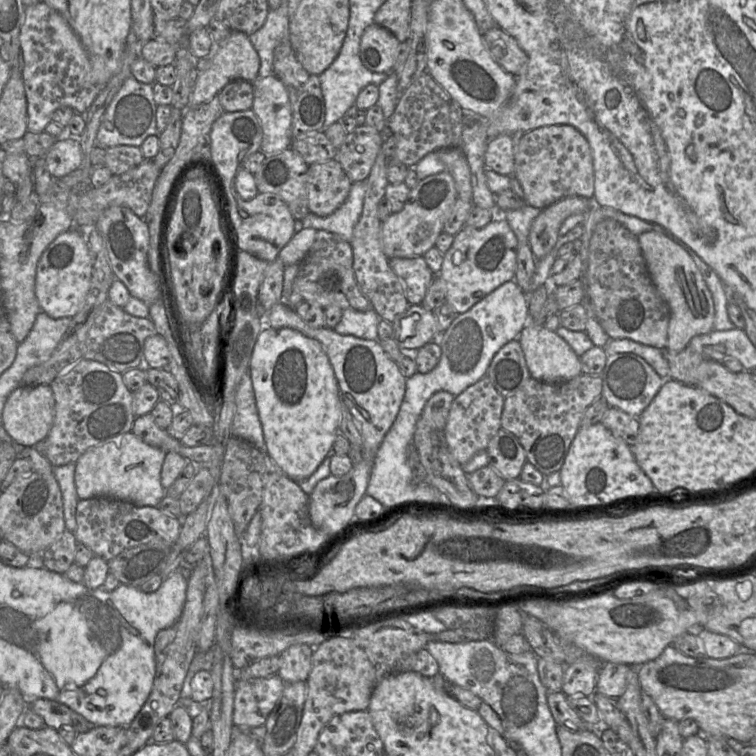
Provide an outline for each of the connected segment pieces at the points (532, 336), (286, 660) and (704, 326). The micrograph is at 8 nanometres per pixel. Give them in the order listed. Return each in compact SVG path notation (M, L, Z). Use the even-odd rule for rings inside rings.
M530 321L518 340L532 378L545 383L559 383L582 373L580 357L555 331Z
M293 645L280 655L280 668L277 673L285 684L306 682L311 671L313 648L308 645Z
M650 230L637 236L649 276L670 309L667 349L680 352L696 335L714 329L715 307L711 292L694 260L672 233Z

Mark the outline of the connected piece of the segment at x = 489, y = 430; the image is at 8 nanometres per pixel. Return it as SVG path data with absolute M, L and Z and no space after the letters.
M487 375L455 397L443 433L450 453L461 465L478 451L486 450L490 440L502 428L504 400Z

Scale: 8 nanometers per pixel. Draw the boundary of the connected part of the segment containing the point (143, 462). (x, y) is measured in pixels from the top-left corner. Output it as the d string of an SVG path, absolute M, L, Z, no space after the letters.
M132 431L89 448L75 463L75 486L79 500L109 497L139 507L157 507L166 492L161 483L166 453L163 449L146 444Z

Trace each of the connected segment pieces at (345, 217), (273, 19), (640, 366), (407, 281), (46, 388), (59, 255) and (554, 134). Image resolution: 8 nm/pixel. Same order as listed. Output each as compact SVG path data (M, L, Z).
M366 180L353 183L347 199L338 209L325 217L309 212L302 220L304 228L326 230L351 242L354 228L362 214L366 189Z
M287 3L278 9L270 9L264 25L249 36L260 58L262 77L274 75L274 49L286 39L290 39Z
M633 353L608 355L601 379L602 395L609 407L618 408L633 417L641 415L666 381L642 357Z
M424 256L415 258L391 258L389 265L401 279L410 305L422 304L436 276L427 265Z
M50 385L19 386L8 397L2 414L2 425L15 443L34 447L45 440L52 427L55 400Z
M84 231L61 233L42 253L36 269L35 295L41 311L53 319L73 318L83 308L93 275L87 237Z
M568 124L543 126L517 136L512 176L521 184L526 204L540 210L565 197L594 195L590 145L582 133Z

